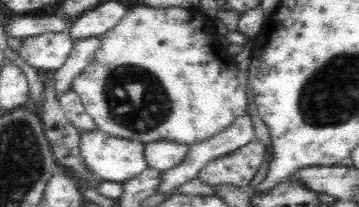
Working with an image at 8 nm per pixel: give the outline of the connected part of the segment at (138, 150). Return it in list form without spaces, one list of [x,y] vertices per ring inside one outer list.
[[[99,129],[79,132],[79,150],[86,169],[97,179],[123,183],[147,168],[143,158],[143,144],[137,140],[123,139],[102,133]]]

